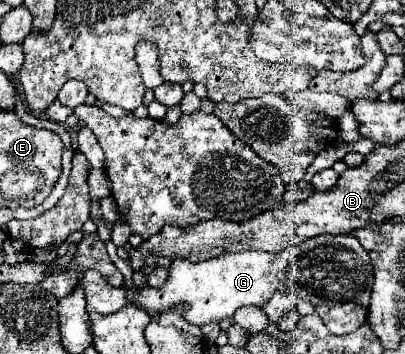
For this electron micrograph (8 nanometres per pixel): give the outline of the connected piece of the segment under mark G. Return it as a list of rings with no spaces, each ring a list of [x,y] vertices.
[[[340,234],[340,236],[314,236],[304,240],[298,246],[284,248],[280,252],[260,252],[260,250],[244,250],[244,252],[224,252],[216,258],[204,262],[188,262],[188,260],[172,260],[170,276],[162,288],[142,288],[138,292],[128,290],[128,300],[136,306],[142,306],[152,318],[160,316],[164,310],[170,310],[178,304],[188,304],[188,322],[204,326],[208,322],[220,322],[222,318],[234,316],[234,312],[242,306],[264,306],[274,292],[288,292],[296,298],[312,302],[316,314],[322,318],[324,326],[332,334],[350,334],[358,330],[366,322],[368,302],[372,294],[372,264],[368,252],[360,246],[354,234]]]

